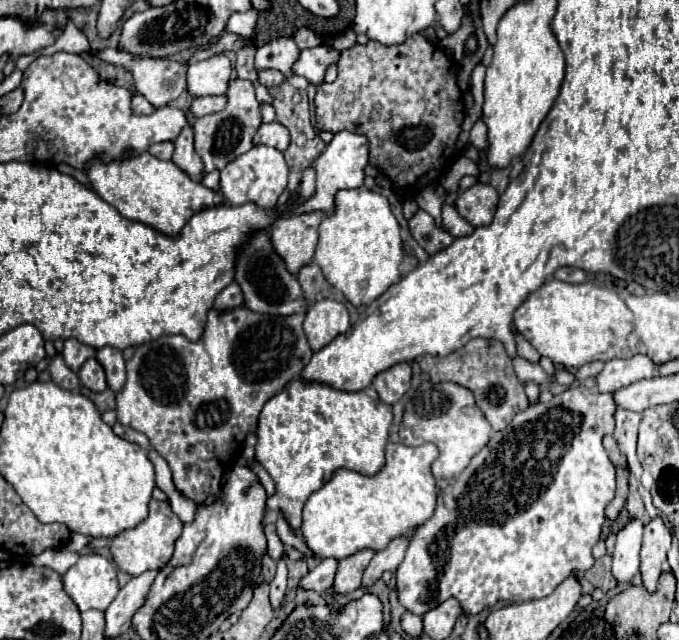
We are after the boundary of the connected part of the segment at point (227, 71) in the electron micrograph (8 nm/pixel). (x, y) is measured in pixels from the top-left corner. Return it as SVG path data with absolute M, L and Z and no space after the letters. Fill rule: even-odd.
M225 54L195 62L187 70L187 92L193 98L209 94L225 94L231 78L231 62Z

